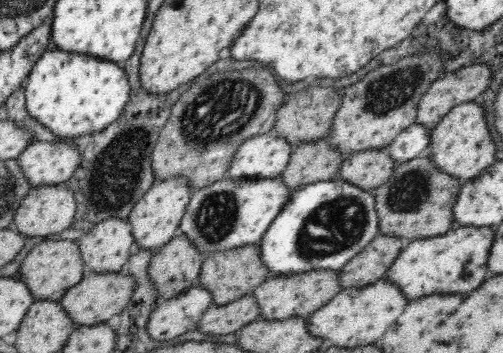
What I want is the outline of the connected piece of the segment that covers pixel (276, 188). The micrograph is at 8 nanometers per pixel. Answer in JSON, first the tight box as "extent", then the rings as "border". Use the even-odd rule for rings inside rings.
{"extent":[179,176,293,253],"border":[[[282,176],[271,179],[233,179],[225,177],[211,185],[194,189],[181,220],[179,231],[194,241],[202,253],[235,249],[261,241],[267,228],[290,200],[293,188],[287,187]]]}

